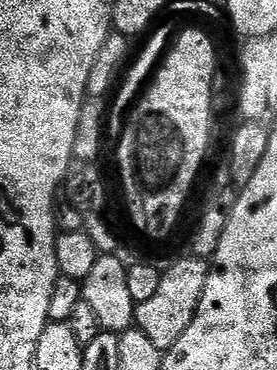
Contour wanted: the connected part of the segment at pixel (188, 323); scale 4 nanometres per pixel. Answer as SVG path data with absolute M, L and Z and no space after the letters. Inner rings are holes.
M193 255L182 257L179 261L172 262L170 266L165 266L156 295L152 295L152 299L137 302L134 325L140 331L144 331L144 335L148 335L148 339L152 339L152 343L156 343L158 349L165 351L176 347L180 335L184 335L184 331L192 327L192 319L200 307L204 286L208 283L210 266L211 262L201 257Z

